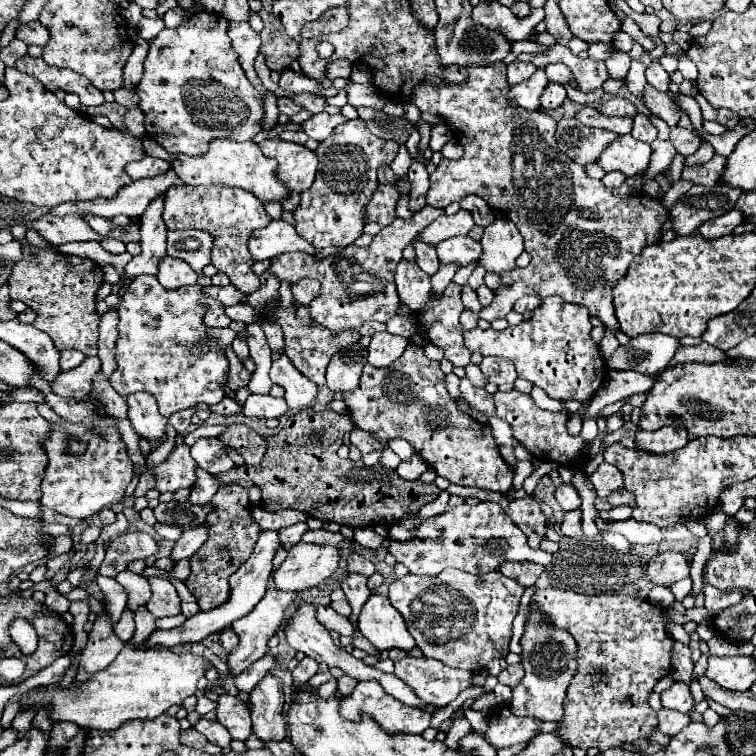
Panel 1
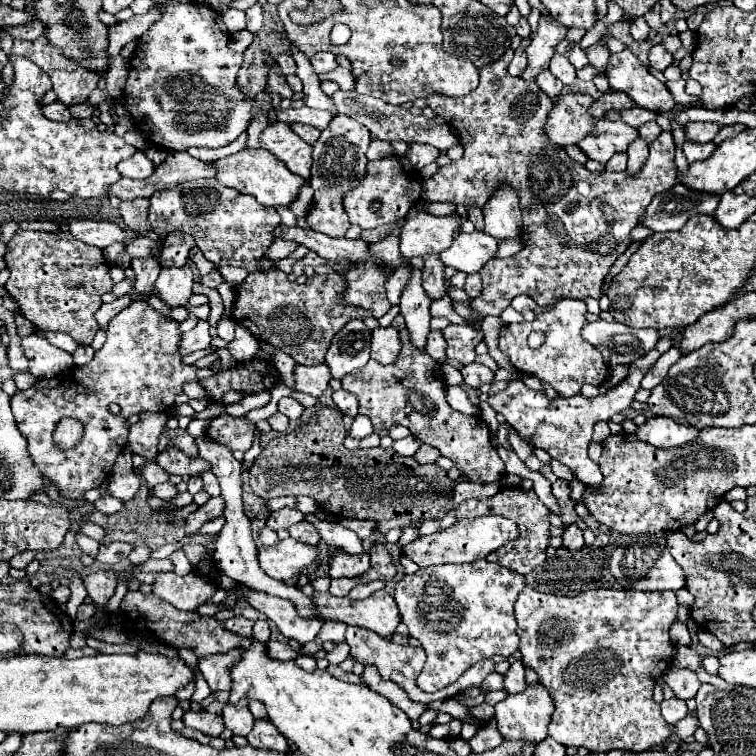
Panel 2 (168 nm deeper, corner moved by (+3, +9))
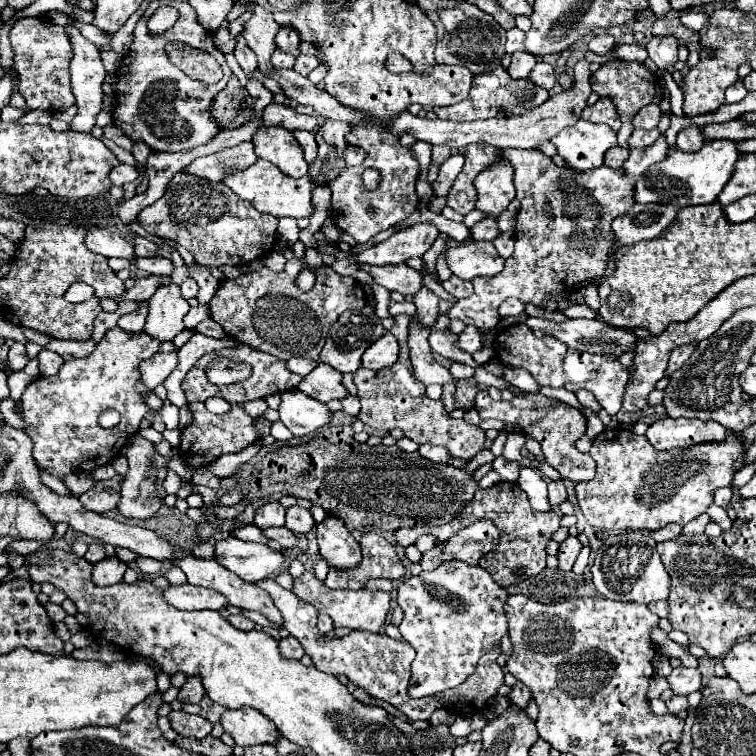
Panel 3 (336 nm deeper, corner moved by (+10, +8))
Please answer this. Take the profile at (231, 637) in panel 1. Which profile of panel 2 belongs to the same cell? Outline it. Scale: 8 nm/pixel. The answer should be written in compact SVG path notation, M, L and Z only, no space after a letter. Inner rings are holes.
M233 616L233 618L225 620L223 626L227 630L231 630L231 632L235 632L239 636L247 636L247 638L251 636L251 630L253 630L253 622L247 620L247 618L243 618L243 616Z

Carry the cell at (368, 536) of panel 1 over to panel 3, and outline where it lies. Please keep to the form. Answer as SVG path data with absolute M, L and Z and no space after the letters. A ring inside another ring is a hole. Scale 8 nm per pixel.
M496 483L488 489L476 489L474 499L464 507L464 511L452 519L452 523L440 525L440 527L412 527L412 529L398 529L396 539L400 547L414 545L420 535L434 535L436 545L444 545L458 529L468 527L476 519L490 519L500 529L500 541L498 545L486 555L486 559L480 559L480 567L486 569L492 579L500 587L508 587L514 583L522 583L524 579L538 575L546 567L546 543L550 541L552 533L560 527L560 517L554 511L536 511L528 503L528 495L516 485L516 483Z

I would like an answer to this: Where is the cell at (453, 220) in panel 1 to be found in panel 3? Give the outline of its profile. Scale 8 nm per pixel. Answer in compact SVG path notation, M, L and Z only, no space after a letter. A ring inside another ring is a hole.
M418 223L358 253L356 261L358 265L398 265L410 257L422 257L438 235L440 233L432 223Z

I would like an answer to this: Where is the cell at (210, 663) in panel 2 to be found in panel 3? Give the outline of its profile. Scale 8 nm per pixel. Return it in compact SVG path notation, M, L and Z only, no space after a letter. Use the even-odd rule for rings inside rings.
M190 677L178 691L178 701L180 703L200 703L200 699L206 695L202 681L198 677Z

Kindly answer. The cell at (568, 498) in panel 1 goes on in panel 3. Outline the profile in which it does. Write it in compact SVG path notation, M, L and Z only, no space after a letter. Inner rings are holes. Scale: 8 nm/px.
M562 481L548 483L548 499L550 499L550 505L560 505L566 501L566 487Z

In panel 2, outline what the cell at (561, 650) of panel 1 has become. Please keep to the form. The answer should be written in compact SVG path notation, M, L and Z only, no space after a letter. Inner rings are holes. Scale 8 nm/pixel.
M541 682L527 684L527 690L519 692L519 694L509 694L505 700L501 700L495 706L497 728L507 740L525 738L531 742L541 742L547 736L547 724L553 714L553 706L555 706L555 702L553 702L549 690Z

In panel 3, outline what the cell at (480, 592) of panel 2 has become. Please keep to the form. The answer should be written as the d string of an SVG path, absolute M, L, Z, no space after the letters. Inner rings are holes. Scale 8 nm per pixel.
M448 561L432 571L424 571L418 577L402 579L398 585L398 605L404 611L400 633L416 649L416 659L412 661L412 677L408 683L408 695L428 697L464 683L466 677L472 675L472 671L476 669L478 659L494 645L498 645L500 639L508 633L504 613L506 599L506 589L494 583L488 571L484 571L478 565L472 567L460 561Z

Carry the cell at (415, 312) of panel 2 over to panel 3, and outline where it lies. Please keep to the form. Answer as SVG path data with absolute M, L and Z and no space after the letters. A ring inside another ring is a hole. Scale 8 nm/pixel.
M416 321L410 323L410 335L408 335L408 347L410 347L410 361L414 367L414 377L424 385L444 385L452 383L452 375L448 369L438 365L432 357L430 345L428 345L428 331L422 329Z

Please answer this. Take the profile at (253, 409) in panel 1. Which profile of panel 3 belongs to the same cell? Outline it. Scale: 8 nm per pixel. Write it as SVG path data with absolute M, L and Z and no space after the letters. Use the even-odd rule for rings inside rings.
M286 391L280 395L280 421L292 431L294 437L304 437L314 433L316 429L328 425L334 413L316 399L310 399L302 391Z

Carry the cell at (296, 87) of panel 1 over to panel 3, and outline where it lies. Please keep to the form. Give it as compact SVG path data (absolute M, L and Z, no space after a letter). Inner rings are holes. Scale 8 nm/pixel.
M276 49L276 51L272 53L272 65L278 67L278 69L282 69L282 67L290 69L290 67L294 67L294 59L296 59L294 55L284 53L284 51L280 51L280 49Z

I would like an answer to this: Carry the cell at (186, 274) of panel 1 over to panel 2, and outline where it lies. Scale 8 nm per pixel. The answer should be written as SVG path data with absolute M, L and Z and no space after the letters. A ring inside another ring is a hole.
M163 266L155 282L161 300L165 300L171 306L183 306L193 294L191 286L193 286L193 270L189 266L181 266L181 268Z

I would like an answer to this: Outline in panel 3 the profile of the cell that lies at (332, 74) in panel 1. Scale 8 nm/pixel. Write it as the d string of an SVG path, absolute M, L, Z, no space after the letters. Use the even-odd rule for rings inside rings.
M298 55L296 57L296 65L294 65L294 71L298 71L300 75L308 75L312 69L316 69L320 63L314 55Z

